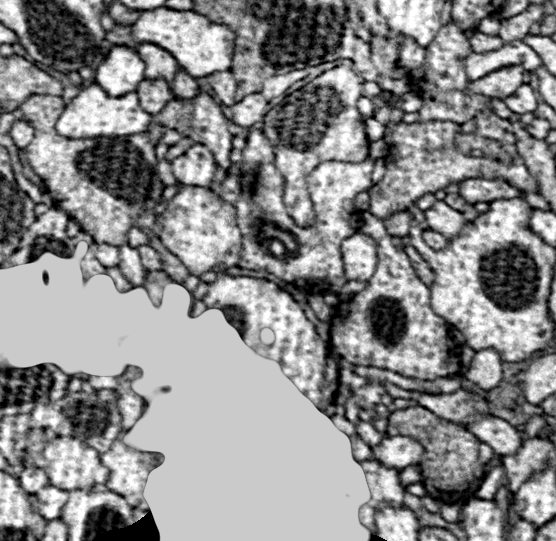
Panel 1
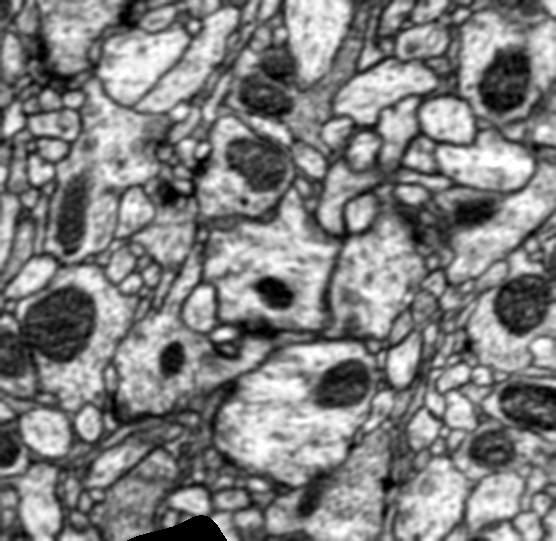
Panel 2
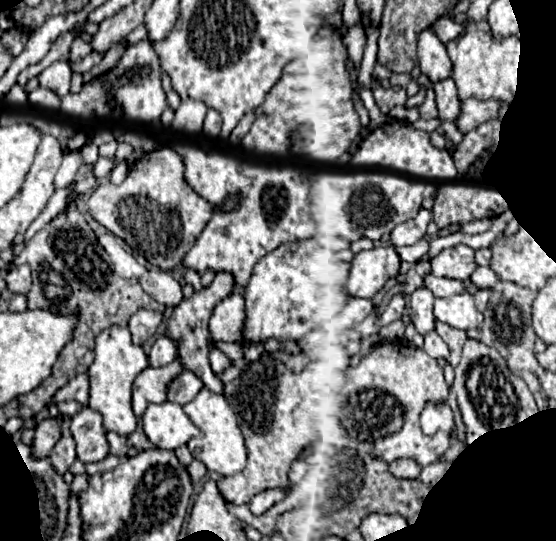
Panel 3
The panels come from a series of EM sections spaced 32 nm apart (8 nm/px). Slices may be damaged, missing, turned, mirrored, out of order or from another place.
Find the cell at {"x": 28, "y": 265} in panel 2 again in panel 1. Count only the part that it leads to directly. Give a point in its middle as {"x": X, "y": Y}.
{"x": 549, "y": 226}

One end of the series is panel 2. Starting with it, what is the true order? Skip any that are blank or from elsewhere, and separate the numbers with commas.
2, 3, 1

